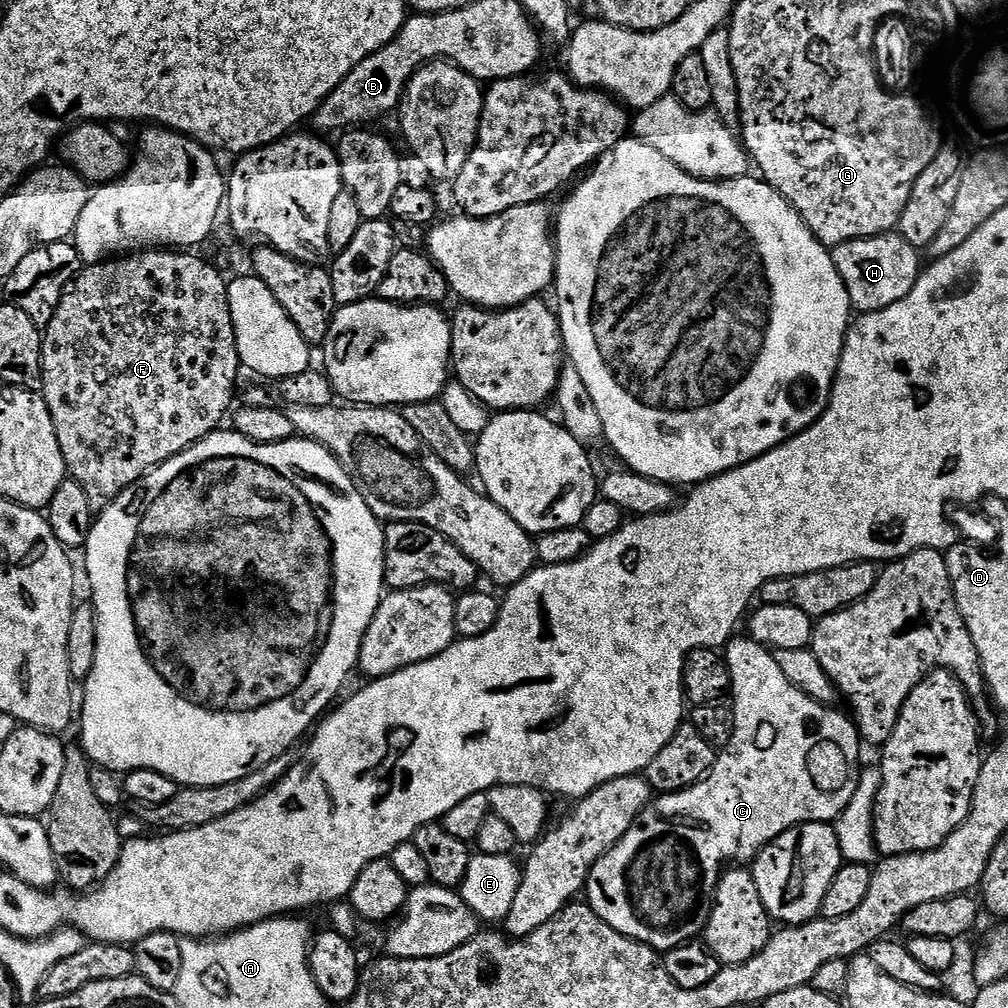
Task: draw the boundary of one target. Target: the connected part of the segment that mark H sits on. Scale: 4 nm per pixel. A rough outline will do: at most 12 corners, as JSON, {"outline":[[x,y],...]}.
{"outline":[[898,234],[831,249],[857,313],[902,302],[921,253]]}

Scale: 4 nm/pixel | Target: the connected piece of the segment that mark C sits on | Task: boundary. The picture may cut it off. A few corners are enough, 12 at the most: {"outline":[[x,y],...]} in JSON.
{"outline":[[751,638],[726,645],[734,738],[657,795],[586,903],[663,954],[729,862],[858,790],[855,723]]}

